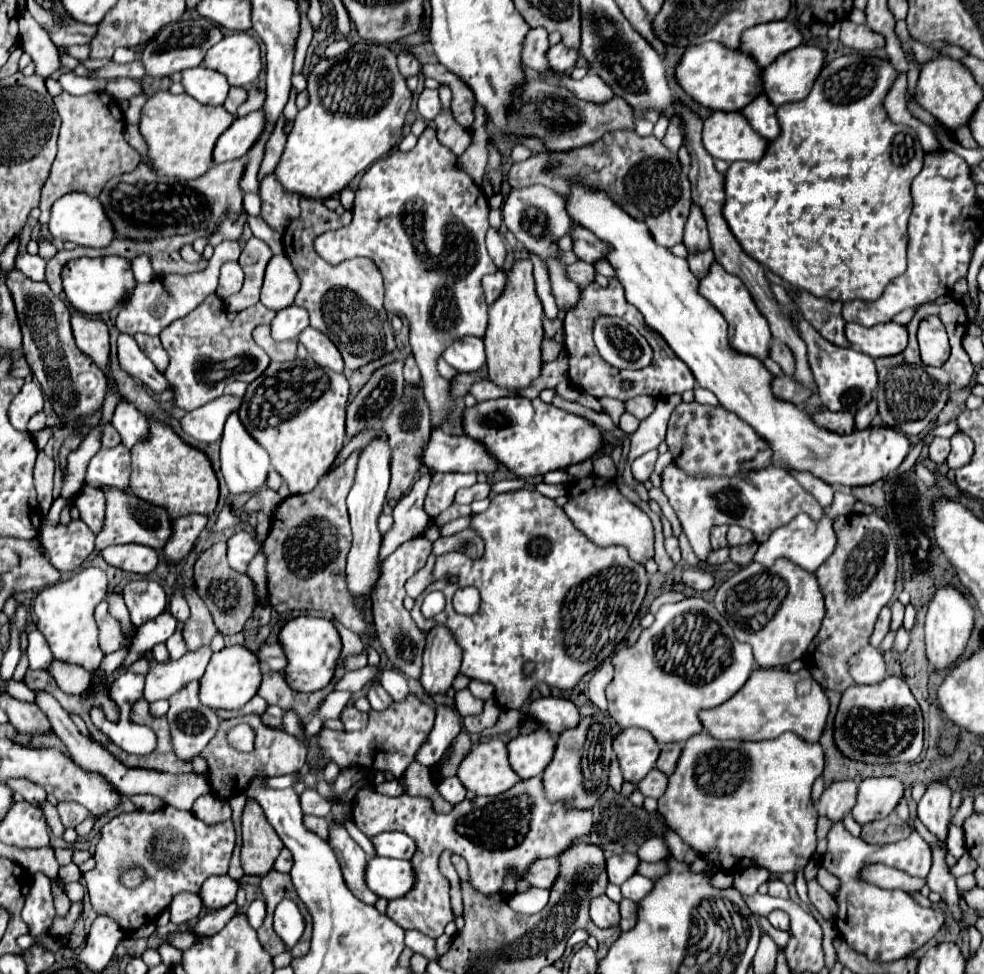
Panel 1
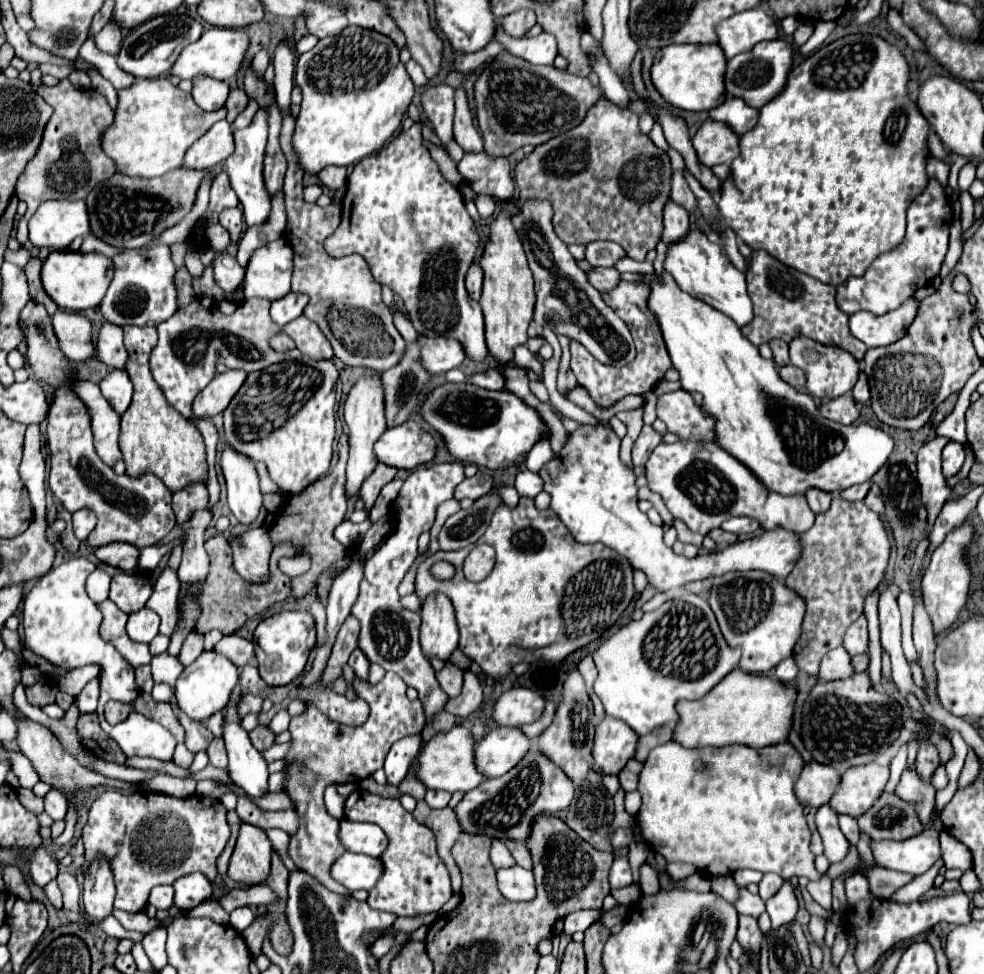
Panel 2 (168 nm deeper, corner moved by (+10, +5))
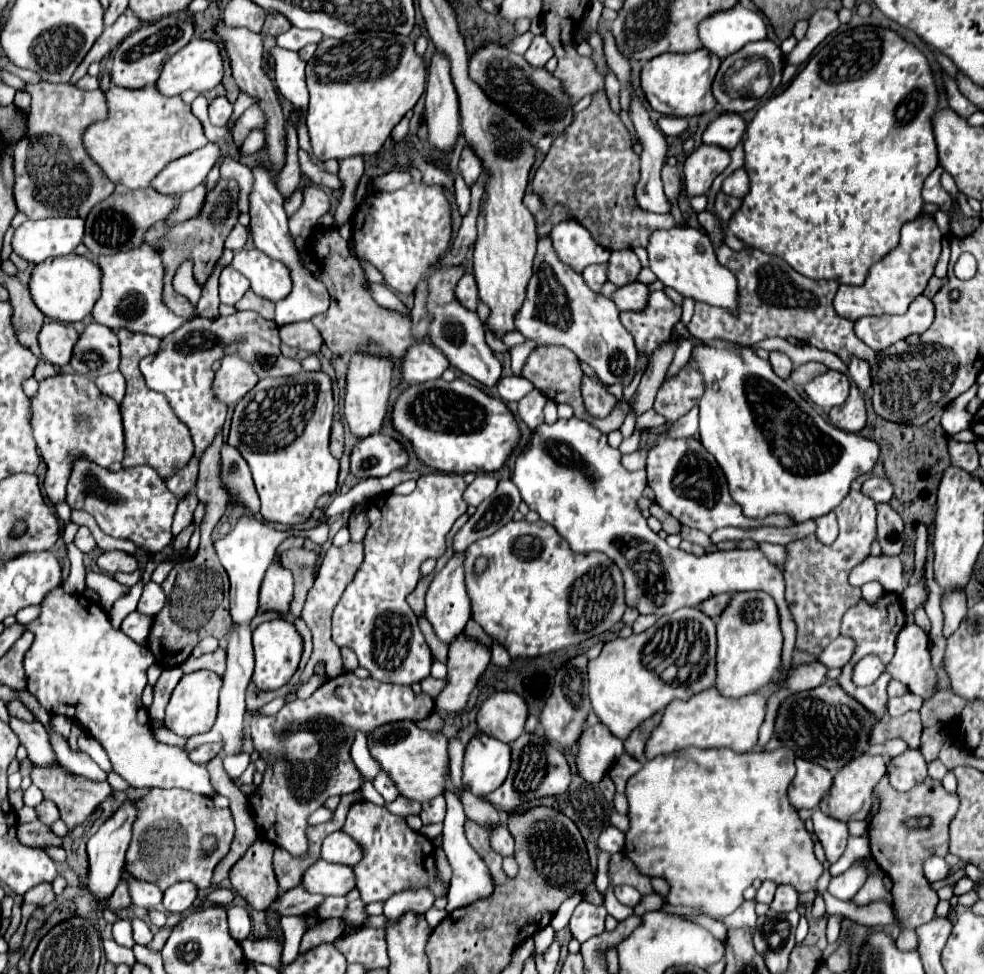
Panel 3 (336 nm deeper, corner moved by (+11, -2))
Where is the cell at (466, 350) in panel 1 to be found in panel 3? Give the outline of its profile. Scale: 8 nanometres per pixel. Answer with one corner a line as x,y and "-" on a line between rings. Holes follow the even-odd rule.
432,344
412,346
402,360
404,382
428,382
438,380
444,370
450,368
448,358

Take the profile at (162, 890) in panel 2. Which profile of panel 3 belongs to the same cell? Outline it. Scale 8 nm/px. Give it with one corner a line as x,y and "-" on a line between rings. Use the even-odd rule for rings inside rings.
132,882
132,902
140,908
156,908
162,902
162,892
150,882

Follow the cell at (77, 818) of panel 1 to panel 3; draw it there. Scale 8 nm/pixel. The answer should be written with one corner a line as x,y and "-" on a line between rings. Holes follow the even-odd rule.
48,800
40,802
40,804
36,806
36,812
38,812
38,820
40,820
42,824
46,824
46,826
52,826
56,820
60,820
60,814
58,814
54,802
48,802

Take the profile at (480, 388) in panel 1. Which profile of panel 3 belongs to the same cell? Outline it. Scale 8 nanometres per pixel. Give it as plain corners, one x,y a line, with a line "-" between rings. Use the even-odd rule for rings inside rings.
510,376
510,390
506,390
508,394
504,394
504,396
500,396
500,398
506,400
506,402
520,400
520,398
524,398
530,390
534,390
532,382
528,382
526,378
512,378
512,376

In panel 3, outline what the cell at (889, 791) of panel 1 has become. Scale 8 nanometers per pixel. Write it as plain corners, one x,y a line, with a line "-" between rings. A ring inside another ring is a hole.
864,756
856,758
856,762
848,762
848,766
844,766
844,770
838,770
838,774
834,776
834,786
820,802
820,810
840,822
864,820
874,802
874,788
884,774
886,774
886,762
882,756

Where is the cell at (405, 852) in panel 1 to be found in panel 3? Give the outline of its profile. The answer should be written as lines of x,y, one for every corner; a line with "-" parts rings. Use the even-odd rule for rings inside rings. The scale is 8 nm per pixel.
344,830
332,832
322,842
322,860
326,862
356,866
362,860
362,856
364,856
362,846
354,838
350,838

